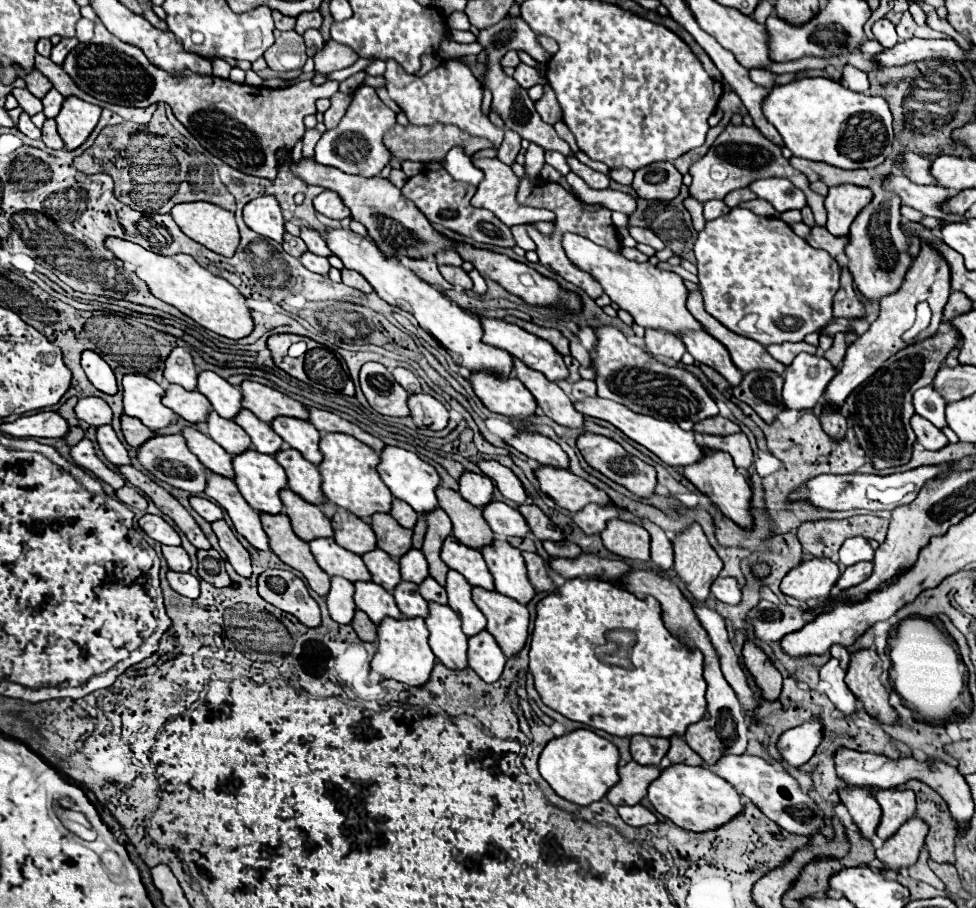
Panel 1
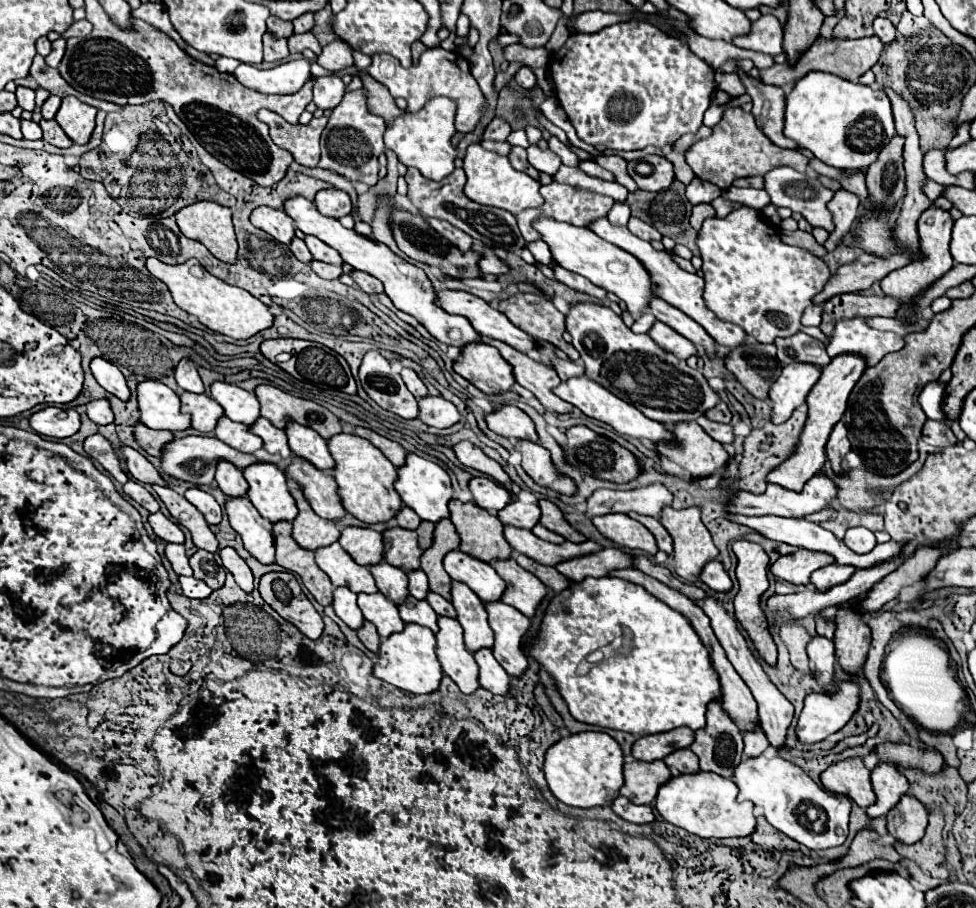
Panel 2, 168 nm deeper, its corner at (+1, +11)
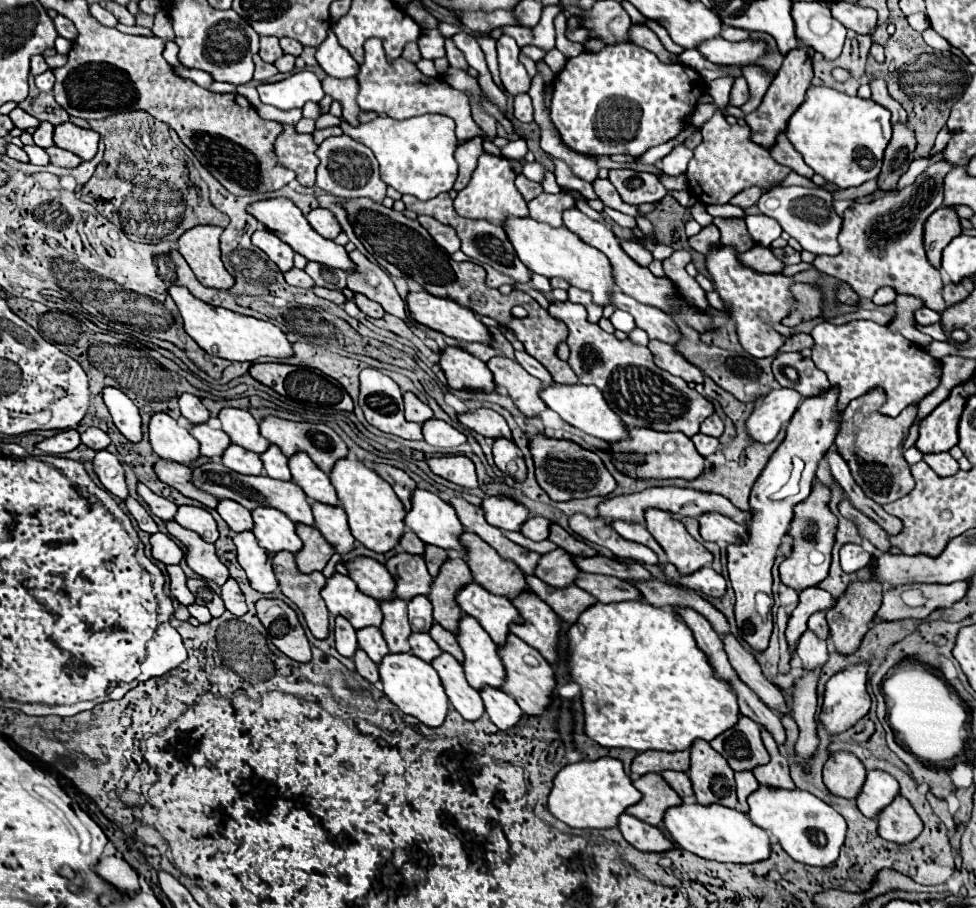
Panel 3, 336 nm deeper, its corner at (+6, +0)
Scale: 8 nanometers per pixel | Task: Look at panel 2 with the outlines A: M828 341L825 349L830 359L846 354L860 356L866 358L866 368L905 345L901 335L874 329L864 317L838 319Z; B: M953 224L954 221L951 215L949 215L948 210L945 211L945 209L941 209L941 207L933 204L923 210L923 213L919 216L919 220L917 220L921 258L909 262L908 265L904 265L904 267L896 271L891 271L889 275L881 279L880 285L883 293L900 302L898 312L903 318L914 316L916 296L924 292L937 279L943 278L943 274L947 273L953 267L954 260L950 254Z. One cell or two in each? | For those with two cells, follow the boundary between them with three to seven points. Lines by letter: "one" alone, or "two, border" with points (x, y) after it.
A: one
B: one

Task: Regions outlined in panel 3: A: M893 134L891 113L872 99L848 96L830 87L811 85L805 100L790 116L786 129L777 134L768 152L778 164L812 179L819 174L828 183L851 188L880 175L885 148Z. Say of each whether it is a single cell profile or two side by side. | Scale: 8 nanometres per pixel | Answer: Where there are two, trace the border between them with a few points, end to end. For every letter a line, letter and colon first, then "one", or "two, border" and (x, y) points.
A: two, border (785, 131), (787, 139), (801, 158), (815, 172)

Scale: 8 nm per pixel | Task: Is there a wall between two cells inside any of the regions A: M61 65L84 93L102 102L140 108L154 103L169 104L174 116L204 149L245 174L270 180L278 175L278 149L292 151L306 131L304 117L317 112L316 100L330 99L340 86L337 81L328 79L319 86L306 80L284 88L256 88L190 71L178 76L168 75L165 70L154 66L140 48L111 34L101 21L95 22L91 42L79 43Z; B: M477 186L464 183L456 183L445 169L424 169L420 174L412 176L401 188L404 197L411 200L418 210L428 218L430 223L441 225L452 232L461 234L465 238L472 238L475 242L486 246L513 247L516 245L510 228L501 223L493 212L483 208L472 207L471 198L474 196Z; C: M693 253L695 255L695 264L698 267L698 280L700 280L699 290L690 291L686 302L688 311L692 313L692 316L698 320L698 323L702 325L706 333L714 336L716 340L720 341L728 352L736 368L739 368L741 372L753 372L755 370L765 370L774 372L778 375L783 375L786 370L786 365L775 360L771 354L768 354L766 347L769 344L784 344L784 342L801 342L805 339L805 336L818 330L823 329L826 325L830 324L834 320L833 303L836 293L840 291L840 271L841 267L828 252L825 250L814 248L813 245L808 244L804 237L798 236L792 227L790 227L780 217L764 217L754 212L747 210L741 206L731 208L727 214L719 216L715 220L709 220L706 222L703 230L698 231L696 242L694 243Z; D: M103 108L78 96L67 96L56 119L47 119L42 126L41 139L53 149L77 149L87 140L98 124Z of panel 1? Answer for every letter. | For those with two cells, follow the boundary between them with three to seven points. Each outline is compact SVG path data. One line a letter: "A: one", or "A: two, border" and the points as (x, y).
A: one
B: one
C: two, border (698, 291), (701, 295), (703, 307), (725, 327), (745, 337), (755, 339), (765, 347)
D: two, border (55, 119), (57, 134), (65, 146)

